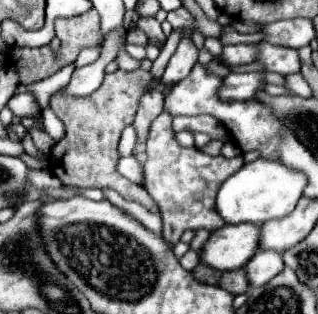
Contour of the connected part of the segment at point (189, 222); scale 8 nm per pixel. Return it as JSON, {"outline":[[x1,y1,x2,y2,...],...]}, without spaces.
{"outline":[[162,111,150,127,148,137,148,159,144,163,146,173,146,191,152,195,152,199,158,203,162,221,164,221,164,237,170,243,178,243,182,233,188,229,206,229,216,231,224,225,220,221,220,215,216,215,216,193,220,185,244,165,242,155,234,159,226,159,222,155,210,157,202,153,200,149,188,149,178,145,172,131,172,117,168,111]]}

